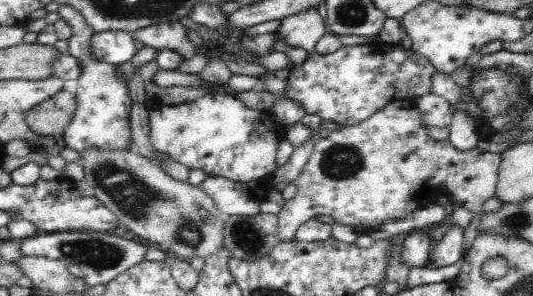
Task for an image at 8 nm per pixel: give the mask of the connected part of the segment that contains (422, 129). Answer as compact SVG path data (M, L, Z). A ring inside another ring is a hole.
M397 101L383 105L365 121L355 125L340 126L338 130L322 134L315 142L311 157L303 166L294 184L298 189L294 198L287 200L278 213L279 242L295 241L299 227L315 217L329 215L333 221L352 227L357 234L371 234L383 221L404 218L416 209L427 206L433 197L446 194L453 195L456 207L461 206L472 212L473 218L464 234L463 253L469 251L472 241L478 237L479 217L483 214L481 207L487 199L496 195L498 171L502 157L500 153L482 151L478 147L467 151L457 150L447 139L437 141L429 135L423 116L413 101Z

